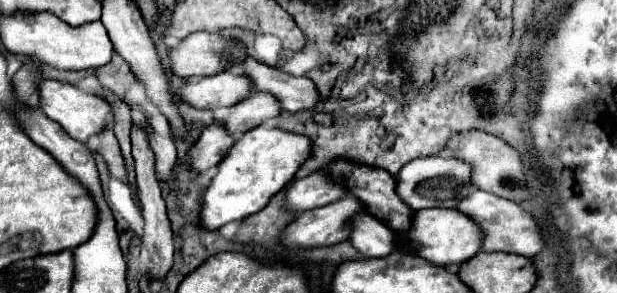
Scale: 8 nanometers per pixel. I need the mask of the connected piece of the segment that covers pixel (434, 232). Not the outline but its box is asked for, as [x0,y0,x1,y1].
[402,208,480,266]

